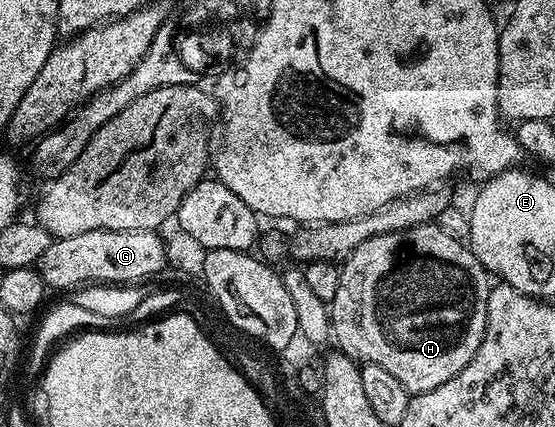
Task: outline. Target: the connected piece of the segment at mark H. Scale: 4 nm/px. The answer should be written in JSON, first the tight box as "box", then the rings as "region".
{"box":[328,222,491,396],"region":[[[436,222],[415,225],[411,229],[371,237],[363,245],[359,245],[359,249],[349,255],[349,258],[340,264],[340,268],[339,290],[336,291],[332,303],[328,304],[331,339],[336,350],[357,360],[358,364],[370,363],[387,369],[387,373],[393,374],[399,380],[399,385],[403,385],[403,389],[409,391],[410,396],[427,393],[431,389],[439,389],[439,385],[443,385],[443,381],[451,381],[451,377],[455,377],[455,373],[462,371],[467,365],[467,361],[471,361],[471,357],[475,357],[487,329],[487,301],[489,300],[491,276],[485,270],[485,266],[475,257],[473,250],[462,240],[447,237],[447,233],[443,233],[443,229],[439,229]]]}

